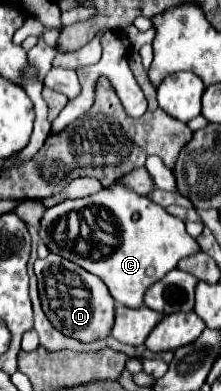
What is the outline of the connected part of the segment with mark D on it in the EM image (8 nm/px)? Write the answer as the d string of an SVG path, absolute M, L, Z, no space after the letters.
M49 253L45 259L35 261L35 275L39 281L43 311L53 327L81 343L91 343L109 335L109 331L113 329L115 301L99 277L55 253Z

